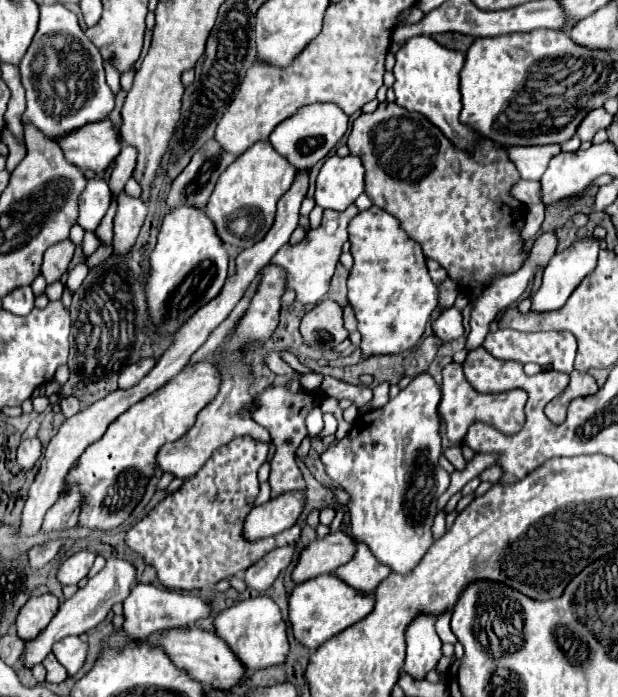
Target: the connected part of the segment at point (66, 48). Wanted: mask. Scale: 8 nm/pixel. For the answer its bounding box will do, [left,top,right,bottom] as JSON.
[20,2,114,140]

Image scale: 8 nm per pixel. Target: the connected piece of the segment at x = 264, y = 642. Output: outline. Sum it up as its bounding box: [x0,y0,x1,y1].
[214,596,290,672]

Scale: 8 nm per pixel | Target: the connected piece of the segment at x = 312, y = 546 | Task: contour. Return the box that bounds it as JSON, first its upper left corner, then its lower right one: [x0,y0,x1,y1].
[292,530,356,584]

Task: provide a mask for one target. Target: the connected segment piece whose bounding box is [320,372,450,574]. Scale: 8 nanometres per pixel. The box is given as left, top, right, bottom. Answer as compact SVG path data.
M422 372L386 406L358 416L352 424L352 430L320 456L326 474L352 496L352 502L348 504L352 536L364 542L382 564L390 566L392 572L398 574L412 572L412 568L416 568L426 550L432 546L434 538L430 528L438 512L438 498L450 486L450 474L438 464L442 454L442 418L438 414L440 398L440 386L428 372Z

